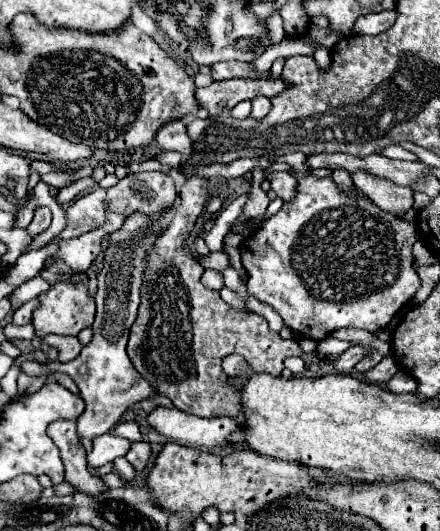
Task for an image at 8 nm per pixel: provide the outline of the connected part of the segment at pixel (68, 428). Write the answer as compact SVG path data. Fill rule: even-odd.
M58 420L48 426L48 436L54 440L54 444L60 448L60 458L66 468L66 482L74 486L76 492L98 496L102 490L108 490L106 484L94 474L88 472L86 466L86 450L80 444L80 438L76 434L76 422Z

